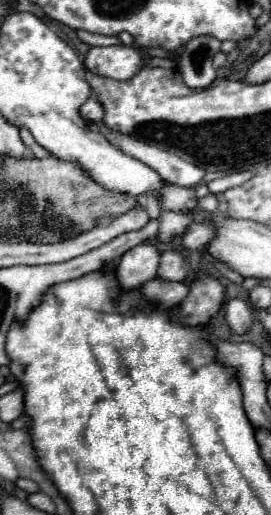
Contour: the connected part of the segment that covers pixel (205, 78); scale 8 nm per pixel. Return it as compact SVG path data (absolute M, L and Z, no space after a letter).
M212 36L192 38L184 46L178 70L182 72L186 86L206 88L208 84L212 84L212 80L216 78L216 70L212 68L212 58L216 52L220 52L220 40Z

